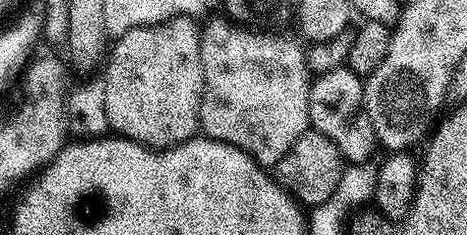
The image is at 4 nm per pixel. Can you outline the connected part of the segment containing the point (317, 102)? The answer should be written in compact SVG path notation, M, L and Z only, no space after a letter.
M341 66L319 75L311 81L309 120L311 129L322 133L336 144L343 159L350 164L366 164L371 161L376 141L370 117L364 111L363 77L348 66Z

